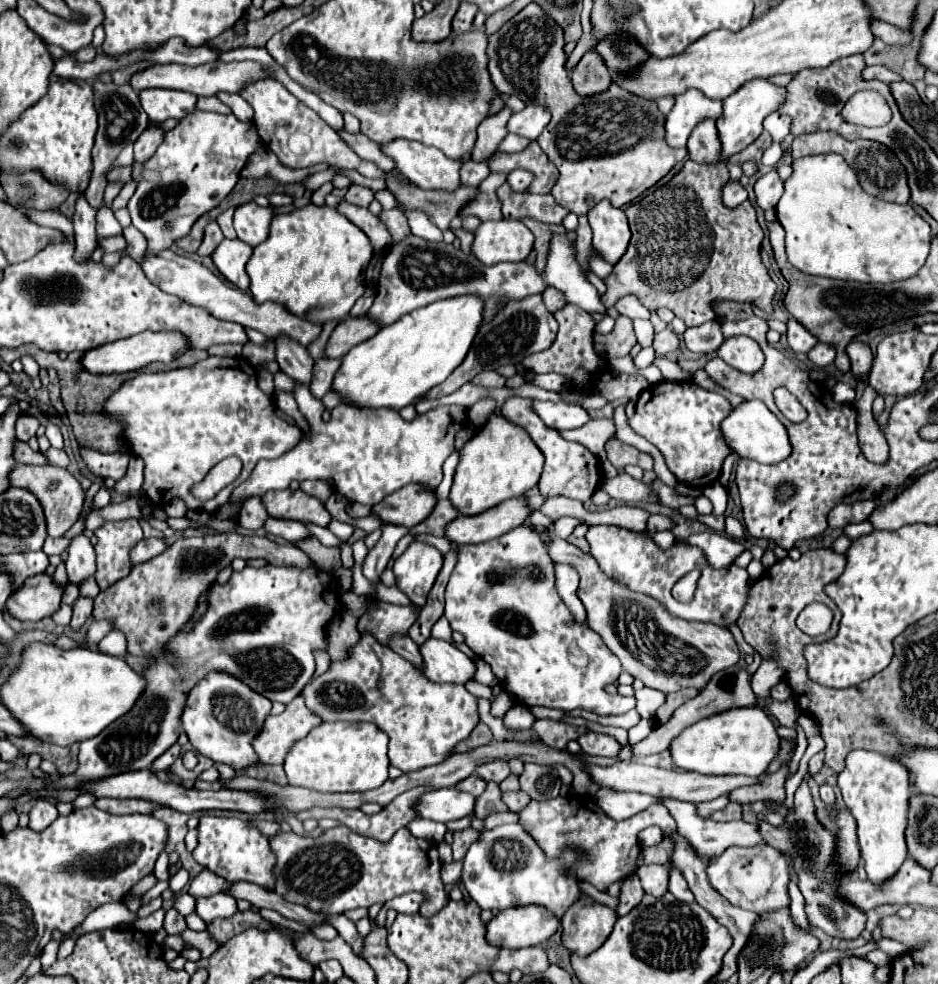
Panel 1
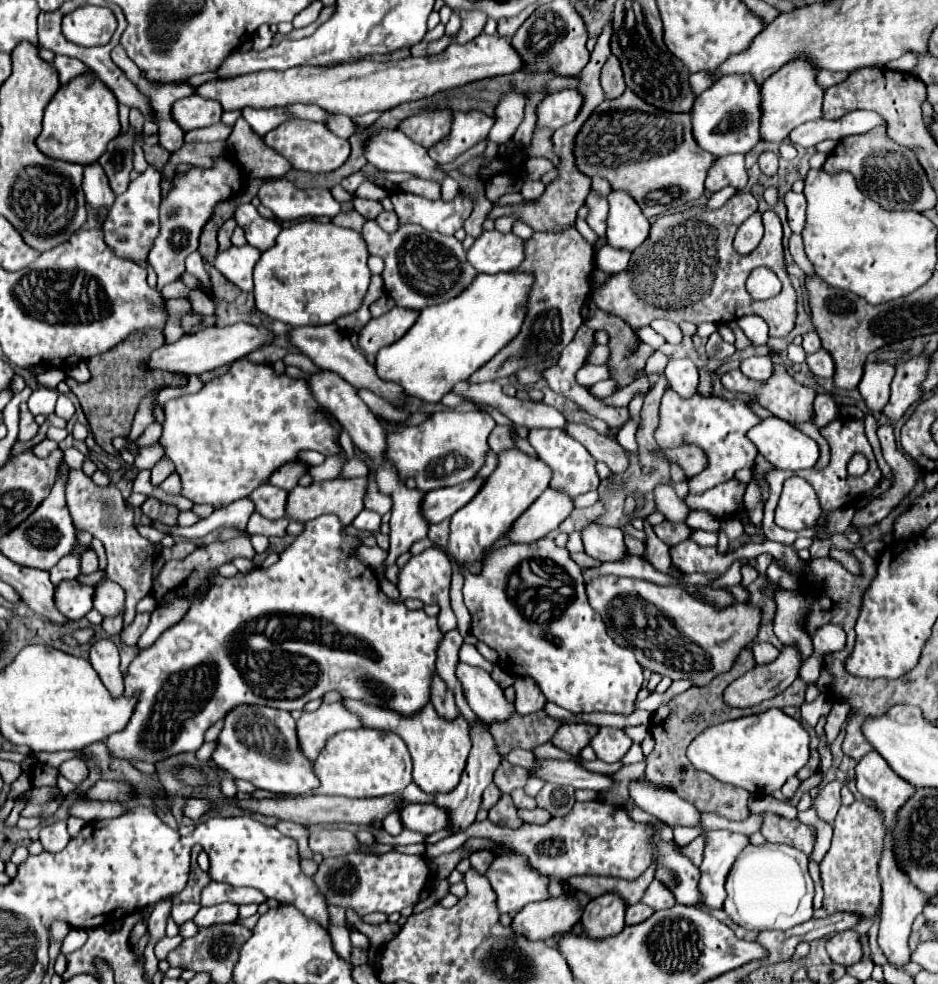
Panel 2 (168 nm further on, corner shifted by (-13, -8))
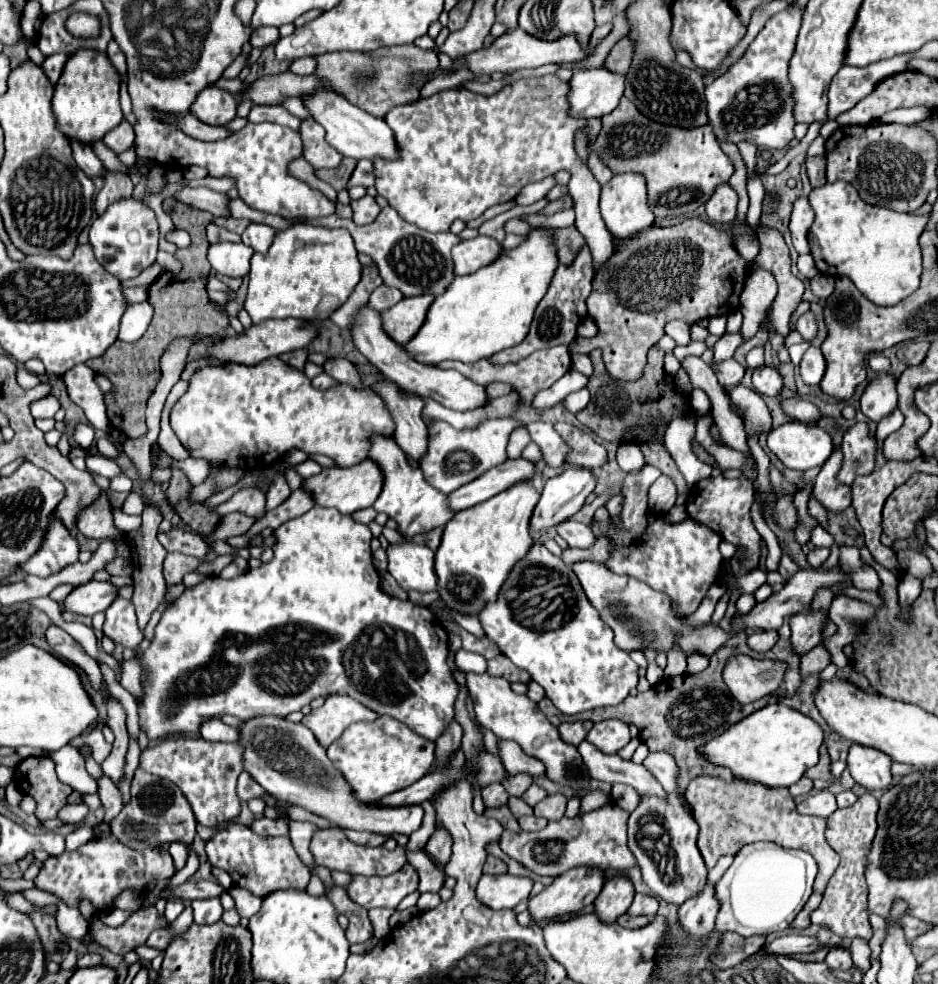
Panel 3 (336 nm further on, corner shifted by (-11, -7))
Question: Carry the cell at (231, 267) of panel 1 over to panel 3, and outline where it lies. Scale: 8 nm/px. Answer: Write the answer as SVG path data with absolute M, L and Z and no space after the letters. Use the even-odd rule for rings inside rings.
M216 242L210 244L208 262L218 274L244 276L250 270L254 250L242 242Z

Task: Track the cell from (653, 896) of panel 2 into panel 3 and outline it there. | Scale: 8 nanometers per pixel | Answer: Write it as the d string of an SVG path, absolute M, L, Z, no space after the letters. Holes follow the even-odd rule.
M636 894L634 902L628 910L630 916L654 916L658 910L658 900L654 896L646 896L646 894Z

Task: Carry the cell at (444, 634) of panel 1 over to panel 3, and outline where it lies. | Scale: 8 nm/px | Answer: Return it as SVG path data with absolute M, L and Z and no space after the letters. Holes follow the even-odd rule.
M458 650L456 652L456 666L464 672L476 672L482 674L486 672L486 658L474 652L466 652L466 650Z

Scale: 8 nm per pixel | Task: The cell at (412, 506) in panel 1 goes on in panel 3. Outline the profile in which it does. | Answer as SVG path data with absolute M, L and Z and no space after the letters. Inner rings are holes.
M526 458L508 460L508 462L488 470L488 474L484 474L484 478L476 478L476 482L470 482L468 486L462 486L460 490L456 490L456 494L450 494L448 502L452 504L452 508L456 512L464 510L464 508L472 508L520 482L532 482L534 476L536 476L534 462L530 462Z

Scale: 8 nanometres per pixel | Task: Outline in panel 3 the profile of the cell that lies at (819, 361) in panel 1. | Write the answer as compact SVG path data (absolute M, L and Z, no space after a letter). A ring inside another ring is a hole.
M808 348L802 362L800 362L800 376L804 380L804 384L808 386L816 386L820 384L822 376L824 376L824 370L826 370L826 362L824 362L824 356L820 352L820 348Z

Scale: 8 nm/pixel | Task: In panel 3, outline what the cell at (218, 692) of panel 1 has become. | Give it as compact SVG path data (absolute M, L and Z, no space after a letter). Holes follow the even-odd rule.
M252 718L252 722L242 724L240 732L242 738L238 742L246 748L244 770L248 770L268 794L294 806L302 806L318 816L328 818L332 824L350 830L374 832L384 836L410 836L422 826L424 810L418 804L392 808L360 802L352 794L352 786L346 782L342 772L326 756L326 748L320 746L318 740L314 740L314 734L304 724L294 724L284 718Z

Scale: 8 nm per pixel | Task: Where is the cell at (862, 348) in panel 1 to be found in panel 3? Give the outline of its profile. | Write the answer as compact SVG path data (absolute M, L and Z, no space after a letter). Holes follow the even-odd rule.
M878 374L872 378L862 394L862 412L870 422L880 422L896 410L896 378L892 374Z

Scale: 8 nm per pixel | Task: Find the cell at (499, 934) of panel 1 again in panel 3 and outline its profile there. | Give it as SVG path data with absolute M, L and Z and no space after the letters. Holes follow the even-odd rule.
M578 866L560 874L550 886L528 902L534 920L550 920L564 914L574 914L594 904L606 882L604 870Z

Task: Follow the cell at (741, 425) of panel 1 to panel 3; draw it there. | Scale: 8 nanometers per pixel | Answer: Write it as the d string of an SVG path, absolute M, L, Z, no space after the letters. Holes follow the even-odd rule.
M792 422L770 430L768 448L782 460L786 468L808 470L822 466L832 450L832 436L816 424Z

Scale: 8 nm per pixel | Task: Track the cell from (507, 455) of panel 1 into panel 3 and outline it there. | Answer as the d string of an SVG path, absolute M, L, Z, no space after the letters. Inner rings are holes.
M524 482L524 486L512 486L508 494L498 494L480 506L454 514L444 528L434 564L438 576L438 594L446 608L460 614L478 616L488 602L498 598L498 592L510 570L528 554L530 546L534 544L530 536L530 516L538 504L538 498L540 494L532 488L532 484Z

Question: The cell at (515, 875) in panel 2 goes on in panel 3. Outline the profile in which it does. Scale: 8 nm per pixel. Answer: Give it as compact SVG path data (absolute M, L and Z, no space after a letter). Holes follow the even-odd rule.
M484 874L476 886L476 898L492 910L502 910L514 908L522 900L528 900L530 890L532 890L530 878L520 878L512 874L500 876Z

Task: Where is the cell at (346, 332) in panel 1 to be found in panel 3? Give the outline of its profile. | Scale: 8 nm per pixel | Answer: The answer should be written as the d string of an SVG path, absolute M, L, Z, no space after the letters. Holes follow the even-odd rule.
M422 294L422 296L402 298L396 306L384 310L382 322L388 336L402 346L410 342L424 324L426 312L432 302L434 302L434 294Z

